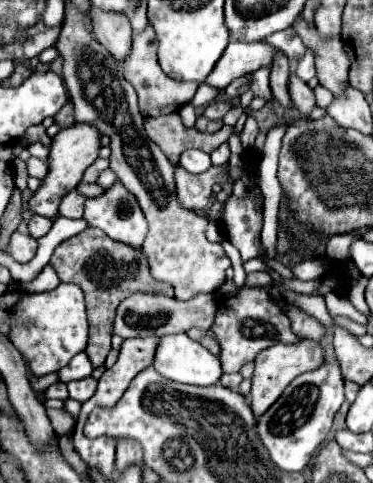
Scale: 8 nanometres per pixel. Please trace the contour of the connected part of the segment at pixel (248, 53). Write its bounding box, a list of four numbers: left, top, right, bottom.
[205,41,275,89]

